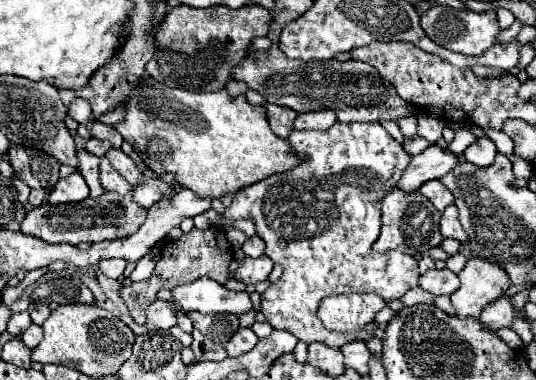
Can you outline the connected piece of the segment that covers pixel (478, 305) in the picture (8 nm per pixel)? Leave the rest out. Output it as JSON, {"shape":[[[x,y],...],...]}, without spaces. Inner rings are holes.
{"shape":[[[480,257],[470,259],[458,277],[462,285],[458,291],[450,295],[450,299],[456,311],[454,315],[460,319],[466,317],[479,319],[484,305],[502,297],[510,287],[510,279],[506,271]]]}

